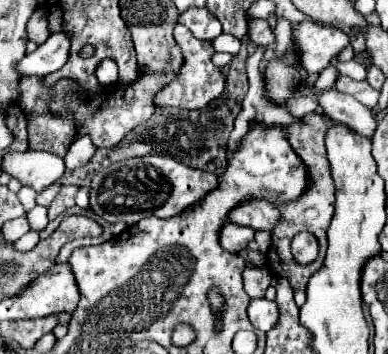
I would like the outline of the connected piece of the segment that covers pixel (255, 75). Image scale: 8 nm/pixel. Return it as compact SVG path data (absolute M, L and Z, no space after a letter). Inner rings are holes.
M257 47L257 51L247 59L247 75L249 75L249 93L241 103L241 111L235 119L235 129L231 131L227 151L235 153L243 139L243 135L249 131L249 119L263 119L263 123L293 123L299 121L297 117L291 117L285 107L273 103L267 97L267 85L265 77L259 71L259 61L263 59L265 47Z

